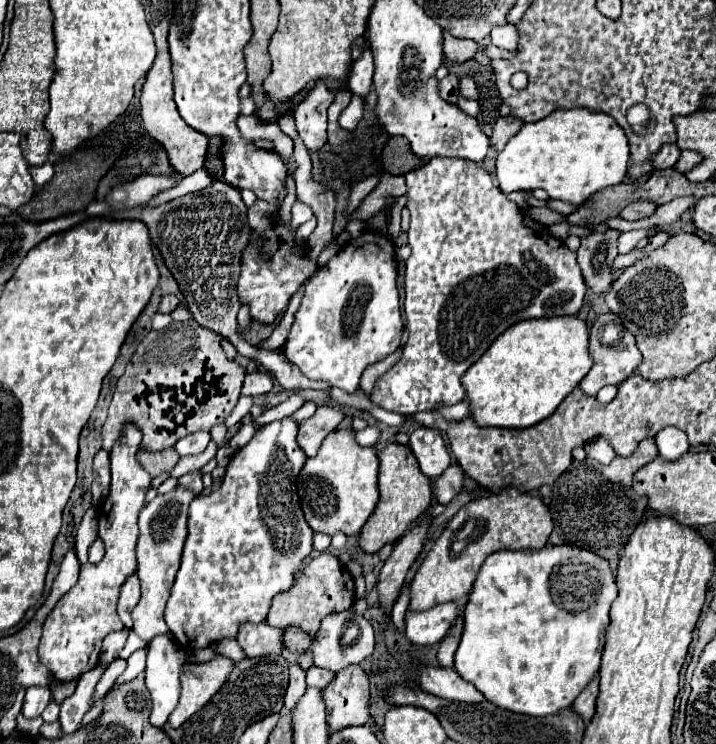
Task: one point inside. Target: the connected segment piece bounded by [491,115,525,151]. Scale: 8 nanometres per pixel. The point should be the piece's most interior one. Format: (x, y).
(506, 127)

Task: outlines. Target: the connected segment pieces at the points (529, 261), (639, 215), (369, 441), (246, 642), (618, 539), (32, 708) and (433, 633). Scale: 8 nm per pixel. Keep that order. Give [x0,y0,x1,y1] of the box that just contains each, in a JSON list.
[[371,157,585,415],[619,201,657,221],[355,427,379,447],[236,623,283,657],[549,439,659,561],[21,687,51,719],[405,601,461,645]]

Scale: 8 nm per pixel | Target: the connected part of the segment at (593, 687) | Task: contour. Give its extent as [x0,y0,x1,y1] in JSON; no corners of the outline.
[573,677,599,723]

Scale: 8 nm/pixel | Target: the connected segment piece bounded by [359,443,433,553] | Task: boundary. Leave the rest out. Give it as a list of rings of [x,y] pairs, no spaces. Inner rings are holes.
[[[389,443],[383,451],[379,451],[379,503],[375,513],[369,517],[359,535],[359,547],[367,553],[377,553],[385,543],[399,539],[407,527],[429,507],[433,501],[433,493],[429,493],[429,479],[419,471],[419,463],[409,445]]]

